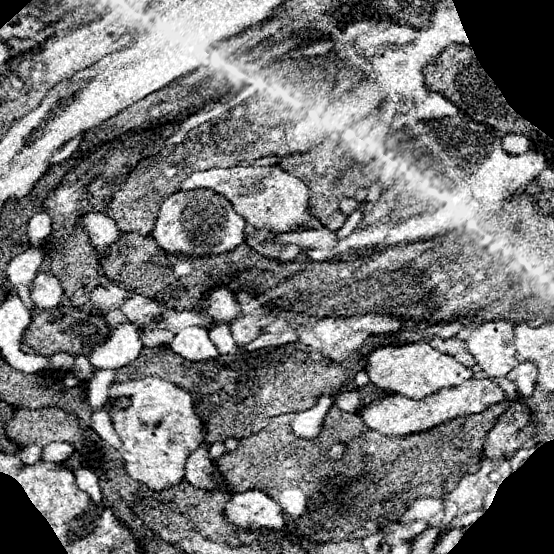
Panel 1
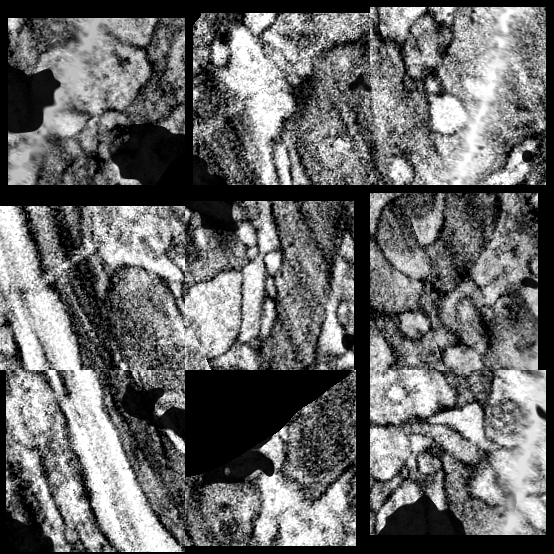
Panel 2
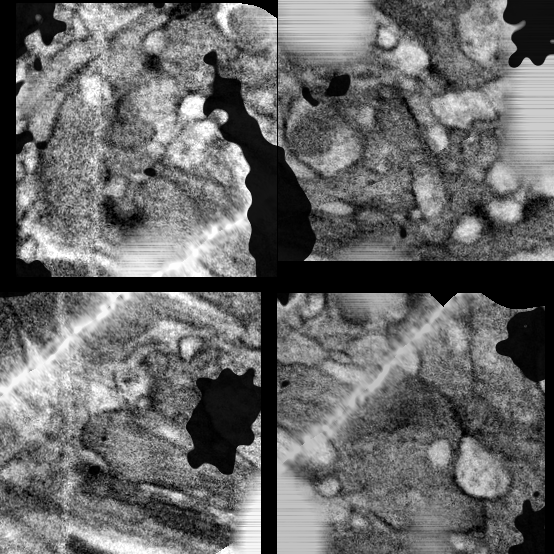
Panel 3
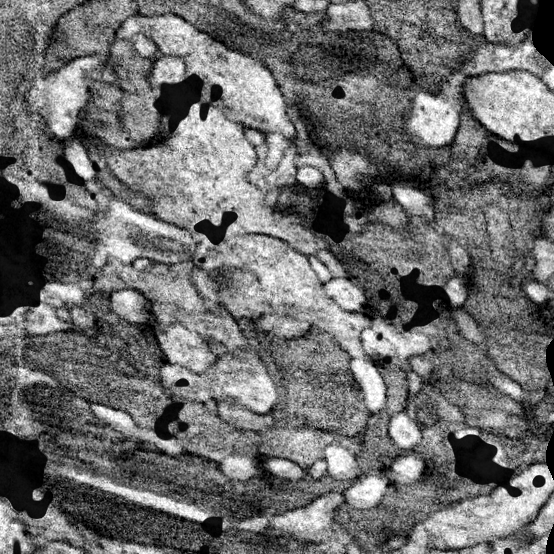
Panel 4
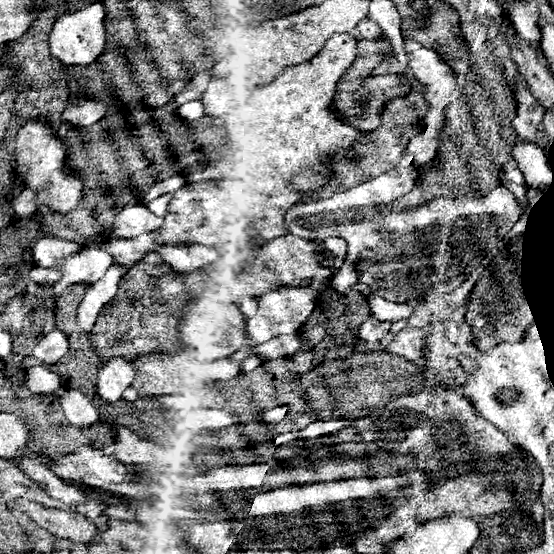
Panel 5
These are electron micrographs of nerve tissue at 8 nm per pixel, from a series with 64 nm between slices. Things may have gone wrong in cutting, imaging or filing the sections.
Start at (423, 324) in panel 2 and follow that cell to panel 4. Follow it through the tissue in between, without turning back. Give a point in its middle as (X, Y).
(342, 466)

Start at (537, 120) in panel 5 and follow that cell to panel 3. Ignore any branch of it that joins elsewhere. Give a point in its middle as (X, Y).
(29, 148)

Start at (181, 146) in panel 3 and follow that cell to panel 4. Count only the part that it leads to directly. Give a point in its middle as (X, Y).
(144, 46)

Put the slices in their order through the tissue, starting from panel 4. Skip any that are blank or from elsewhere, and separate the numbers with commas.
4, 5, 3, 1, 2

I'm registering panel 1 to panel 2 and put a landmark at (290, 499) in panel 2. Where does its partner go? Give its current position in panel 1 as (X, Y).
(433, 61)

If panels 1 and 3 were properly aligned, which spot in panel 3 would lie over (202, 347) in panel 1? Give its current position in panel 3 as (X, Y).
(407, 40)

